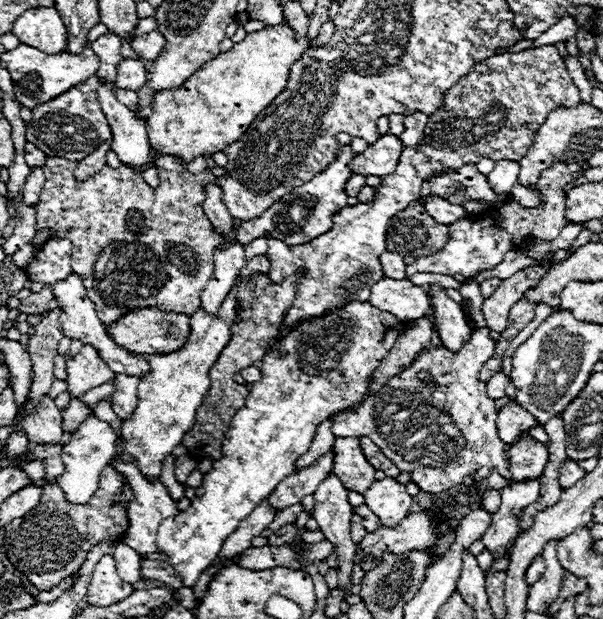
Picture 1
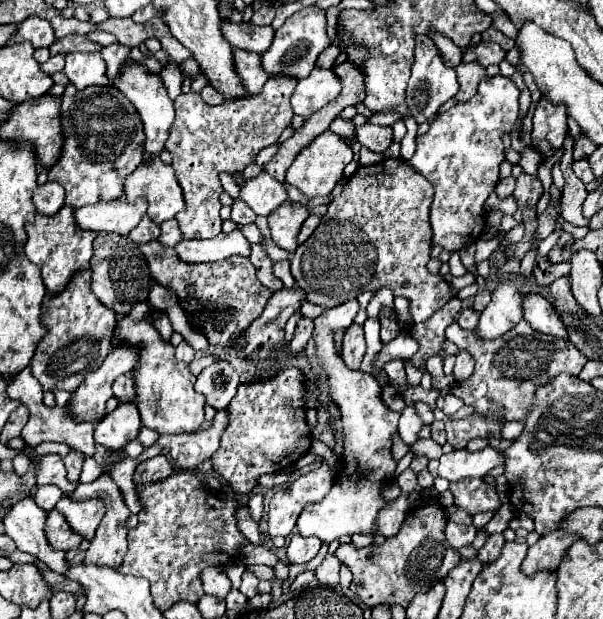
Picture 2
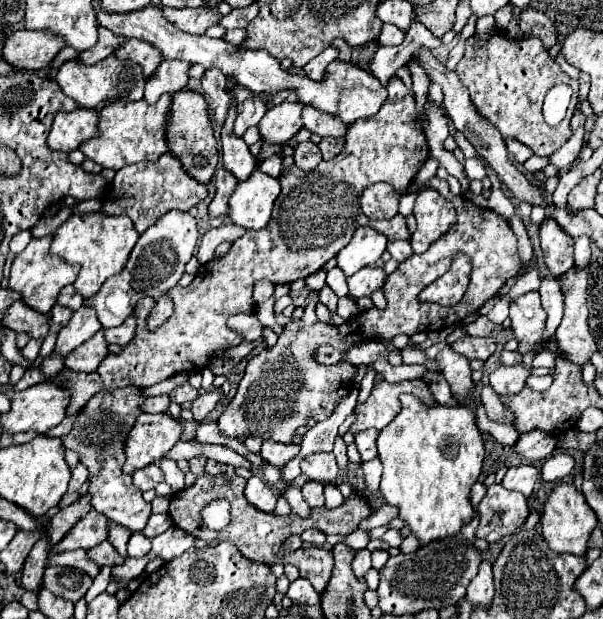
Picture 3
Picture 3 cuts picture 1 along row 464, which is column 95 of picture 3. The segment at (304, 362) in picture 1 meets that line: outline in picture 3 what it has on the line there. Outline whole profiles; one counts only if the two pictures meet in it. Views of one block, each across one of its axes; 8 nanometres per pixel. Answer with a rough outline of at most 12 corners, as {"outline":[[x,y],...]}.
{"outline":[[72,214],[50,252],[80,264],[92,298],[118,274],[138,232],[128,216]]}

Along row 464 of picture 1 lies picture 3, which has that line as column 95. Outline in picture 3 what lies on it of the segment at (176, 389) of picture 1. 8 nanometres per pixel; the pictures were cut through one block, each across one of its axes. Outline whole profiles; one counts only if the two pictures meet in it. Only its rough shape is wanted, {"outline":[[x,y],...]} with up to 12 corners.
{"outline":[[172,94],[102,108],[82,154],[120,170],[158,160]]}

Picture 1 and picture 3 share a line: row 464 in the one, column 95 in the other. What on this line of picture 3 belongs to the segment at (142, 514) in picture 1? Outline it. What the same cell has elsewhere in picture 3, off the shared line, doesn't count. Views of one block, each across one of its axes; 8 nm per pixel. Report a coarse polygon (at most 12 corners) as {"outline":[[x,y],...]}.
{"outline":[[78,108],[56,116],[48,146],[72,152],[98,136],[98,114]]}

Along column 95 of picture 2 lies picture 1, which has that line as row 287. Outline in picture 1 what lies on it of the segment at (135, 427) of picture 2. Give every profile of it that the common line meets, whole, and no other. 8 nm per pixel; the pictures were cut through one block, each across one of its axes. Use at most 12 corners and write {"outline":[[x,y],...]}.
{"outline":[[438,284],[430,298],[442,346],[458,352],[472,336],[464,308]]}

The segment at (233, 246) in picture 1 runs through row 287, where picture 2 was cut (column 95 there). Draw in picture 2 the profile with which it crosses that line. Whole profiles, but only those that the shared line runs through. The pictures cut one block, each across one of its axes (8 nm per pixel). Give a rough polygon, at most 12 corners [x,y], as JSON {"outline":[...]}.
{"outline":[[146,202],[94,204],[74,210],[82,230],[126,236],[146,214]]}

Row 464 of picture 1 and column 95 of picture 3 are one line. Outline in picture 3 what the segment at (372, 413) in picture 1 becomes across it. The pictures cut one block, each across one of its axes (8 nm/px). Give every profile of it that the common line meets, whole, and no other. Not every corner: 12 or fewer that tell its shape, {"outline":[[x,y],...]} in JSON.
{"outline":[[100,392],[62,436],[90,472],[94,510],[132,532],[152,514],[122,472],[144,396]]}

